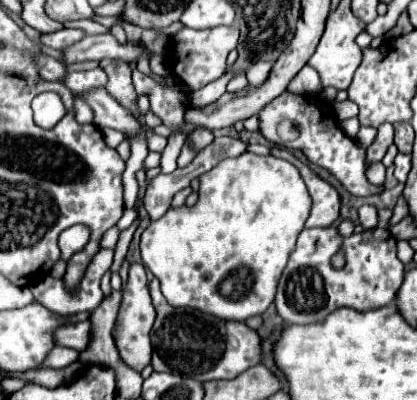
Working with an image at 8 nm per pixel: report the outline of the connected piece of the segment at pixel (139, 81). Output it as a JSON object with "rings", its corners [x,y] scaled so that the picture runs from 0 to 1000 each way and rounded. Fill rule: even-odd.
{"rings":[[[329,173],[319,175],[317,200],[331,235],[360,240],[360,275],[412,325],[403,345],[403,365],[388,380],[388,430],[417,430],[422,425],[422,395],[446,355],[441,335],[441,235],[417,220],[388,220],[379,215],[362,193],[343,185]]]}

